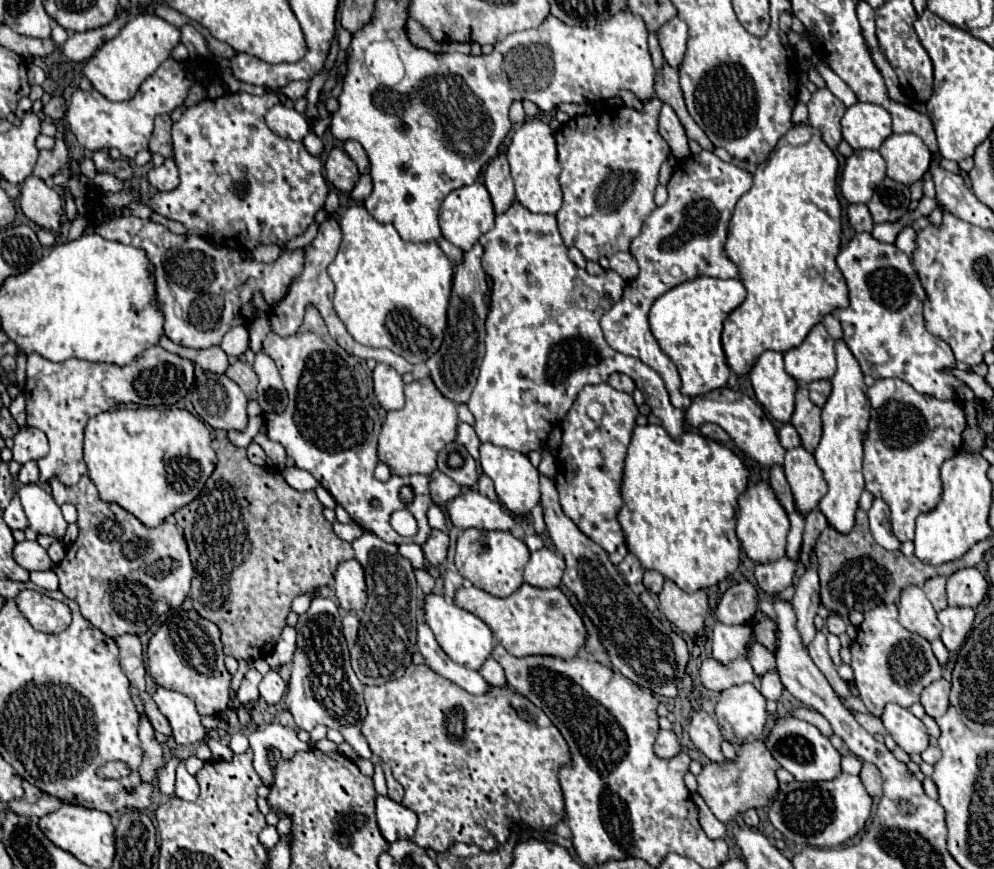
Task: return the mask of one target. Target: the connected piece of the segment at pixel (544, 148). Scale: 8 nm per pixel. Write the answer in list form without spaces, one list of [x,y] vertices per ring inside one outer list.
[[[531,120],[525,122],[521,128],[517,128],[507,148],[507,160],[515,182],[517,202],[521,202],[533,214],[555,214],[563,204],[563,192],[557,182],[561,168],[557,162],[555,134],[549,128],[549,124],[541,120]]]

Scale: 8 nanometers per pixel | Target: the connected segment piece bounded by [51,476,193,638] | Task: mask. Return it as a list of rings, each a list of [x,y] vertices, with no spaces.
[[[83,476],[75,486],[57,490],[55,502],[75,504],[81,540],[77,536],[67,548],[65,558],[53,564],[51,570],[59,576],[59,590],[79,604],[87,620],[99,624],[111,638],[123,634],[141,636],[161,614],[183,604],[191,588],[193,564],[185,538],[175,524],[163,522],[155,528],[143,526],[127,510],[103,502],[89,476]]]

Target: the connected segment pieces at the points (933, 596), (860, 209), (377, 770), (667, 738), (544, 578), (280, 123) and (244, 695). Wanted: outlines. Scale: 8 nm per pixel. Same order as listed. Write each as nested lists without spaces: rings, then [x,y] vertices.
[[[935,576],[935,578],[927,580],[925,586],[923,586],[923,590],[925,590],[927,598],[931,600],[931,604],[933,604],[933,608],[935,608],[937,612],[943,610],[943,608],[947,606],[947,596],[945,596],[945,576]]]
[[[851,204],[847,208],[847,218],[855,232],[871,232],[873,230],[873,218],[865,204]]]
[[[376,764],[372,776],[374,788],[378,795],[387,795],[387,785],[383,769],[380,764]]]
[[[659,730],[655,740],[655,754],[661,758],[673,758],[681,750],[677,736],[671,730]]]
[[[541,548],[531,552],[531,560],[525,566],[525,582],[537,588],[555,588],[561,584],[565,560],[561,554]]]
[[[283,104],[273,106],[265,114],[265,122],[273,134],[281,138],[289,138],[293,142],[301,142],[309,132],[309,124],[305,116],[299,114],[295,108],[287,108]]]
[[[255,668],[247,670],[247,672],[245,672],[245,678],[243,678],[243,682],[241,682],[241,686],[239,686],[237,698],[234,701],[230,700],[227,707],[237,712],[242,702],[259,700],[259,690],[257,690],[259,682],[261,682],[261,674],[259,674]]]

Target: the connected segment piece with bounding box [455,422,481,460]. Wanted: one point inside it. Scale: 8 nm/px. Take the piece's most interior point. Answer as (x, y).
(466, 436)

